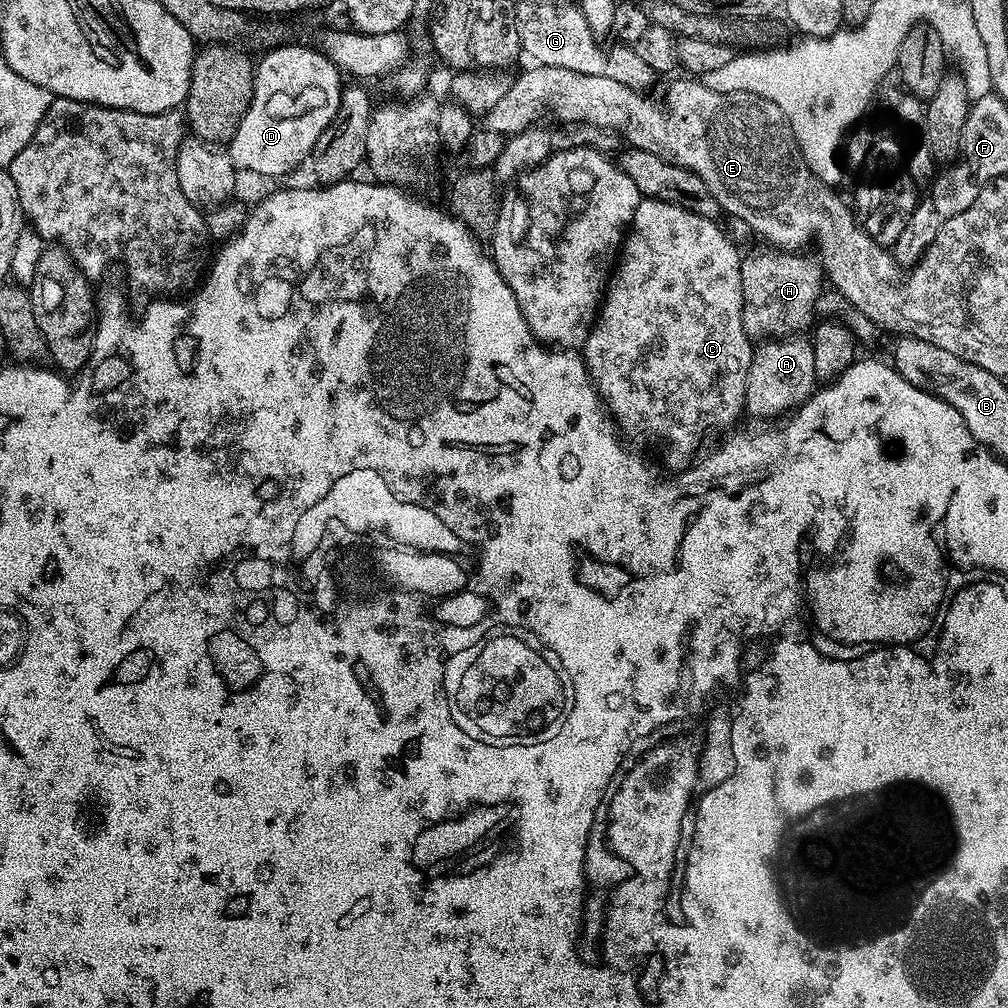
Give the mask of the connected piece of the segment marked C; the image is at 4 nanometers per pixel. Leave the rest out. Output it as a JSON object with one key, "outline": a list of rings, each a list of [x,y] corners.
{"outline":[[[641,199],[639,206],[634,210],[634,218],[609,275],[604,289],[604,298],[600,301],[600,310],[596,313],[596,322],[592,325],[592,333],[588,335],[588,340],[582,349],[584,364],[588,367],[592,383],[596,385],[596,393],[604,401],[609,416],[625,433],[628,431],[636,436],[644,436],[647,432],[656,432],[657,438],[664,443],[664,460],[672,470],[683,470],[693,463],[697,455],[696,447],[700,444],[700,435],[707,428],[729,427],[728,429],[731,429],[736,415],[745,411],[746,374],[750,370],[754,344],[745,334],[742,326],[742,274],[740,273],[742,252],[728,241],[727,234],[719,228],[720,226],[717,221],[702,218],[682,206],[674,206],[670,202],[661,200]]]}

